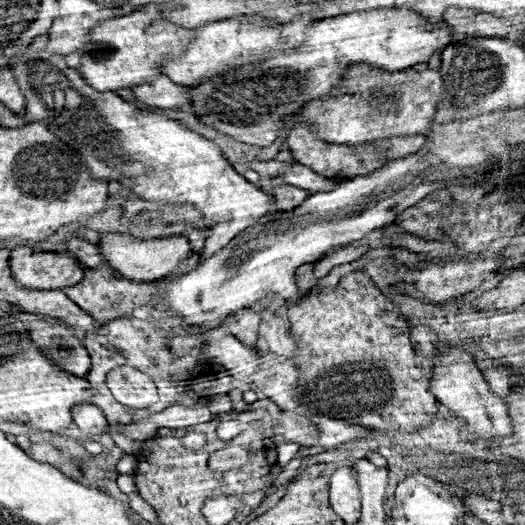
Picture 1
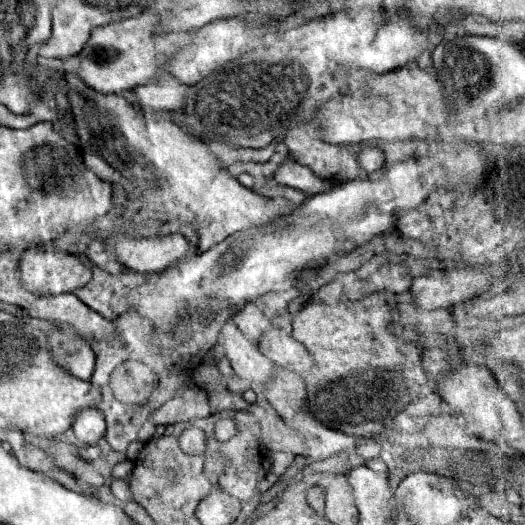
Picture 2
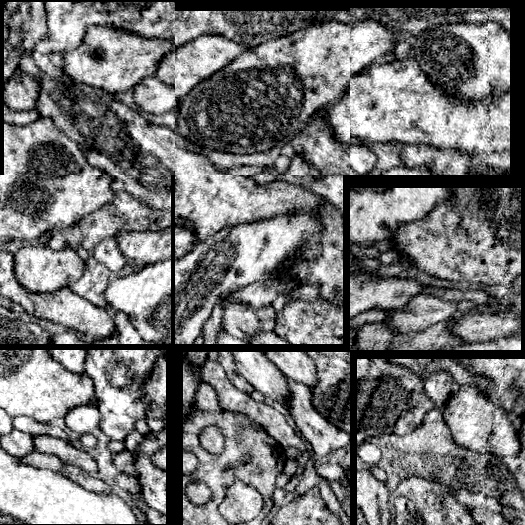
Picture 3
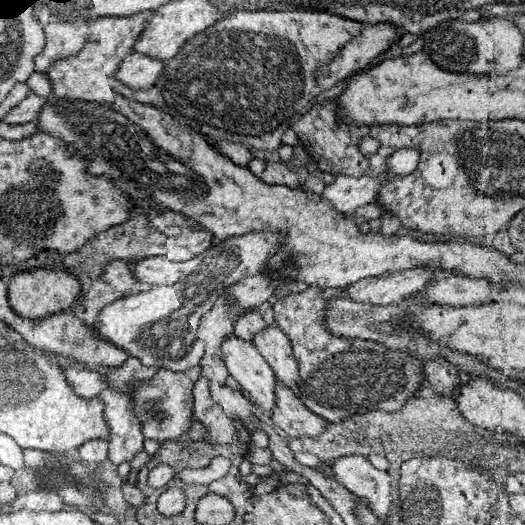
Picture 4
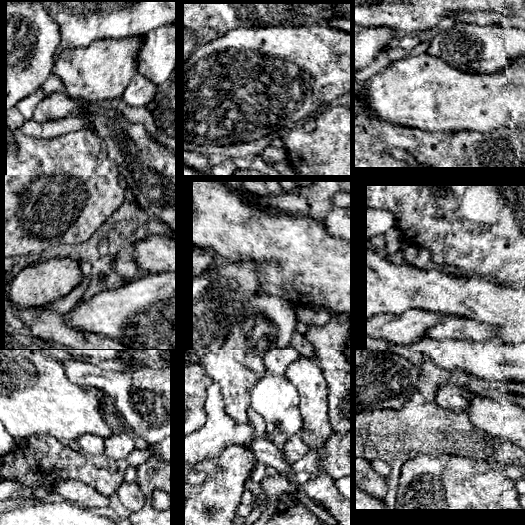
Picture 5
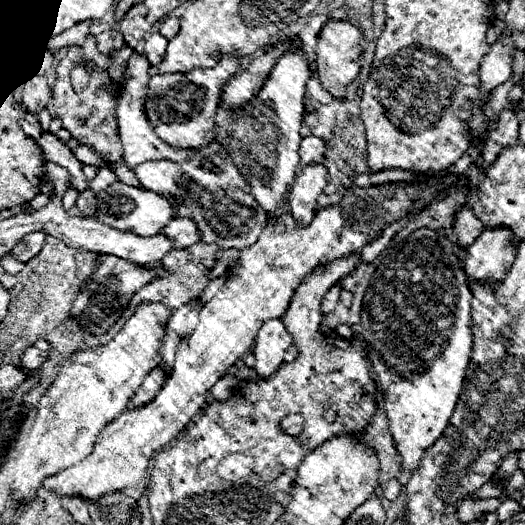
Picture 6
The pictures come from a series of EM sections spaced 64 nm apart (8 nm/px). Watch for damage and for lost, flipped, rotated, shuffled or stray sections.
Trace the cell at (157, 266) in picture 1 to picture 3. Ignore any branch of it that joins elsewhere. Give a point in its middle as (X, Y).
(150, 247)

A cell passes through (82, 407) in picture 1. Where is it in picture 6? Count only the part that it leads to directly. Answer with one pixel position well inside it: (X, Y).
(169, 28)

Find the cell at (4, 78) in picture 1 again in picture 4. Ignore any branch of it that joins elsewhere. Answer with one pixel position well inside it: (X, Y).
(24, 113)

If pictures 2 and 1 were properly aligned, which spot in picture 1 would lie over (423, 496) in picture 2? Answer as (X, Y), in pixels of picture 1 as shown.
(421, 498)

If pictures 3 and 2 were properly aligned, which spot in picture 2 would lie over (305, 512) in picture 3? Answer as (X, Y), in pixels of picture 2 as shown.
(289, 519)

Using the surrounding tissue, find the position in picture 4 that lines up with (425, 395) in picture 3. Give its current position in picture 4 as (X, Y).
(422, 370)

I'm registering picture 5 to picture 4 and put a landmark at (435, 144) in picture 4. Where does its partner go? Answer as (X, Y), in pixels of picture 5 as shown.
(463, 155)

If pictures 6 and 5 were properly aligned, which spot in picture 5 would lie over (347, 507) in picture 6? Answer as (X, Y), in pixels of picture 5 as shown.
(448, 72)

